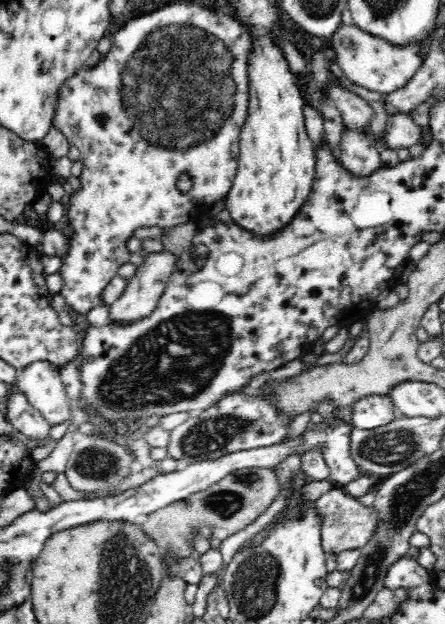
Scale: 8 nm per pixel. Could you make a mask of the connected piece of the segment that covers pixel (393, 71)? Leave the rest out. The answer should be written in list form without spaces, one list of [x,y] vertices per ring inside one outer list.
[[[344,25],[338,31],[334,31],[330,37],[330,51],[336,55],[335,62],[339,64],[345,73],[345,77],[354,84],[389,94],[410,82],[411,77],[423,65],[423,57],[420,43],[406,47],[396,47],[382,38],[378,38],[366,31],[362,31],[356,25]]]

